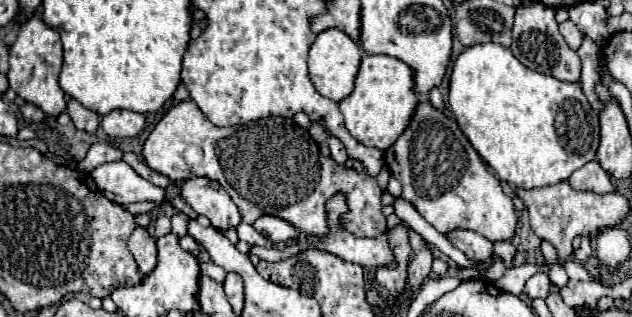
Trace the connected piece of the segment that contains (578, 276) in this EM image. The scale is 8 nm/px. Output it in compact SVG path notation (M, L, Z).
M566 261L564 263L564 267L566 267L566 271L568 271L568 275L572 277L572 279L576 279L576 281L592 281L592 279L596 279L596 281L600 281L602 283L602 279L600 277L594 277L594 275L590 275L580 263L576 263L576 261Z

